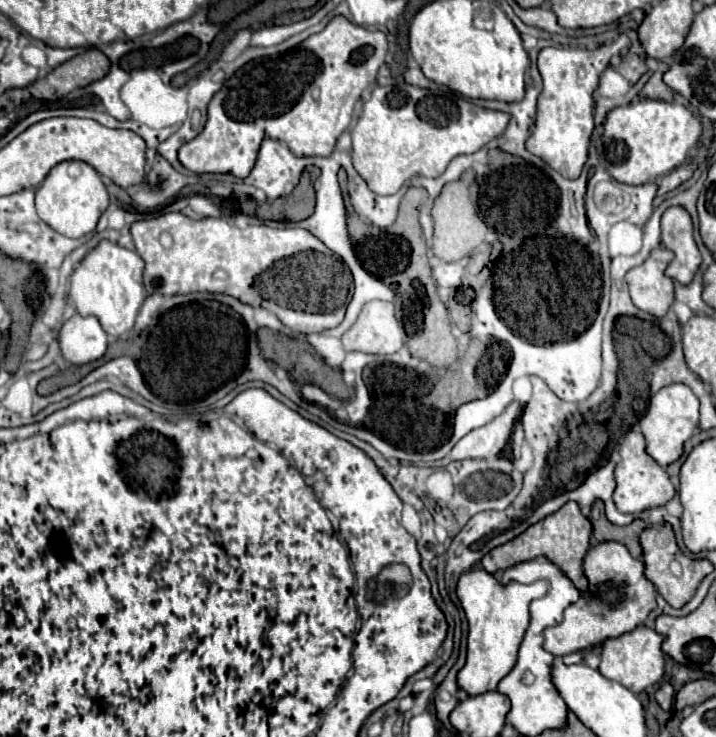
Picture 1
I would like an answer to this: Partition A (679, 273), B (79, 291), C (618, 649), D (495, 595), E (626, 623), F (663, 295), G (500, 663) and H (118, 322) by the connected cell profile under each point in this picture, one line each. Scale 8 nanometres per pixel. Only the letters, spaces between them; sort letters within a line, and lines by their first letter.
A
B H
C
D G
E
F

